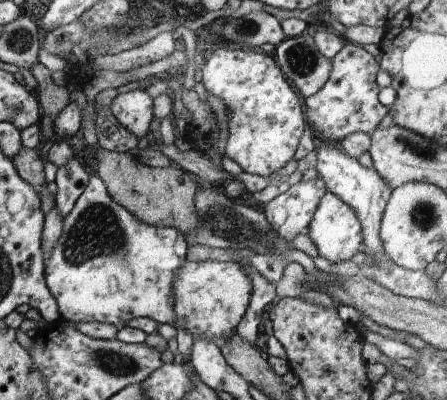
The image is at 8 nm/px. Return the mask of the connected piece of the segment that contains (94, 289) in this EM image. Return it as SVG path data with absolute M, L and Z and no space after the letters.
M99 176L90 177L89 184L77 199L71 213L63 220L61 236L45 263L45 280L57 301L61 318L73 323L97 321L121 328L131 319L152 318L158 323L175 322L172 286L179 269L186 261L185 236L173 227L156 227L141 222L111 198Z

